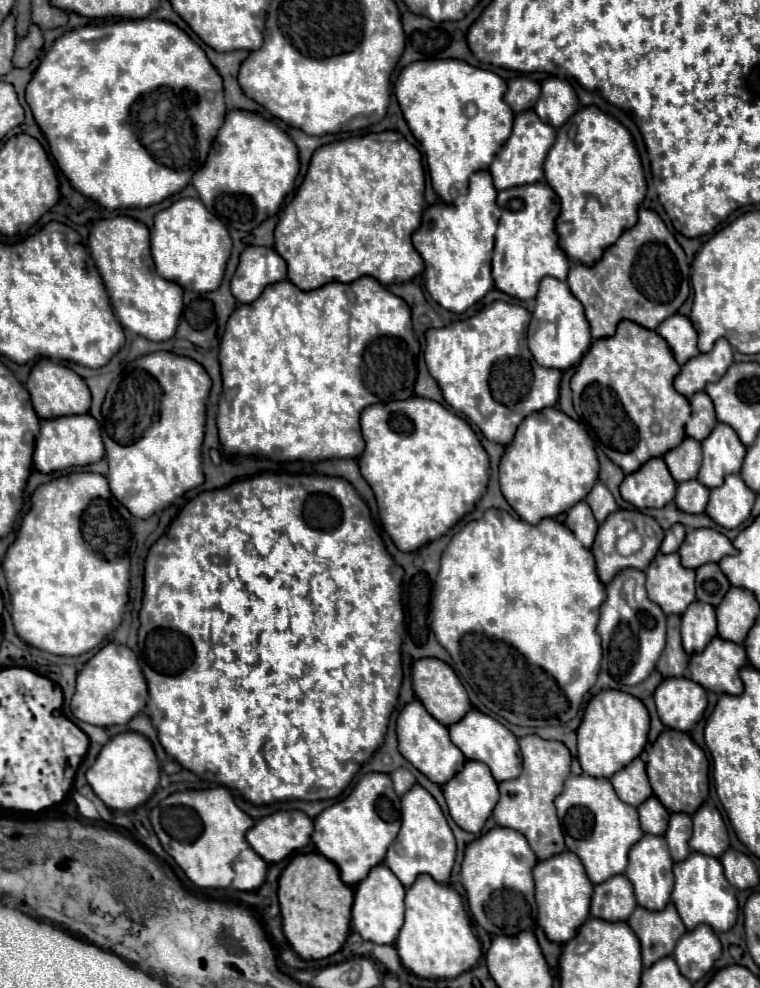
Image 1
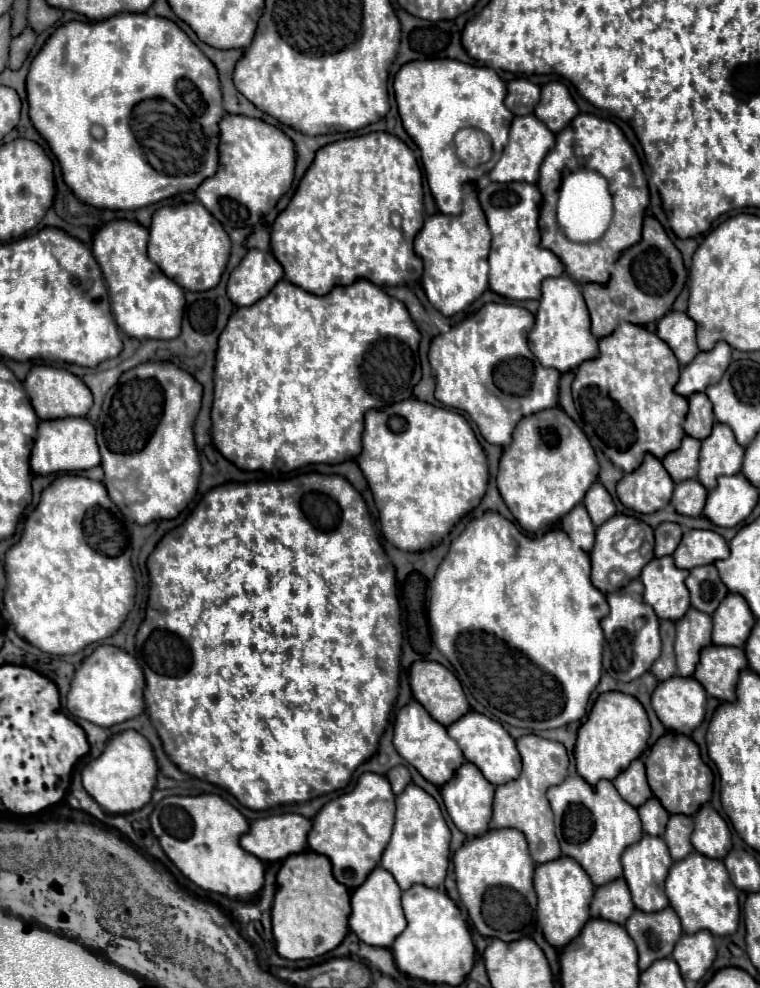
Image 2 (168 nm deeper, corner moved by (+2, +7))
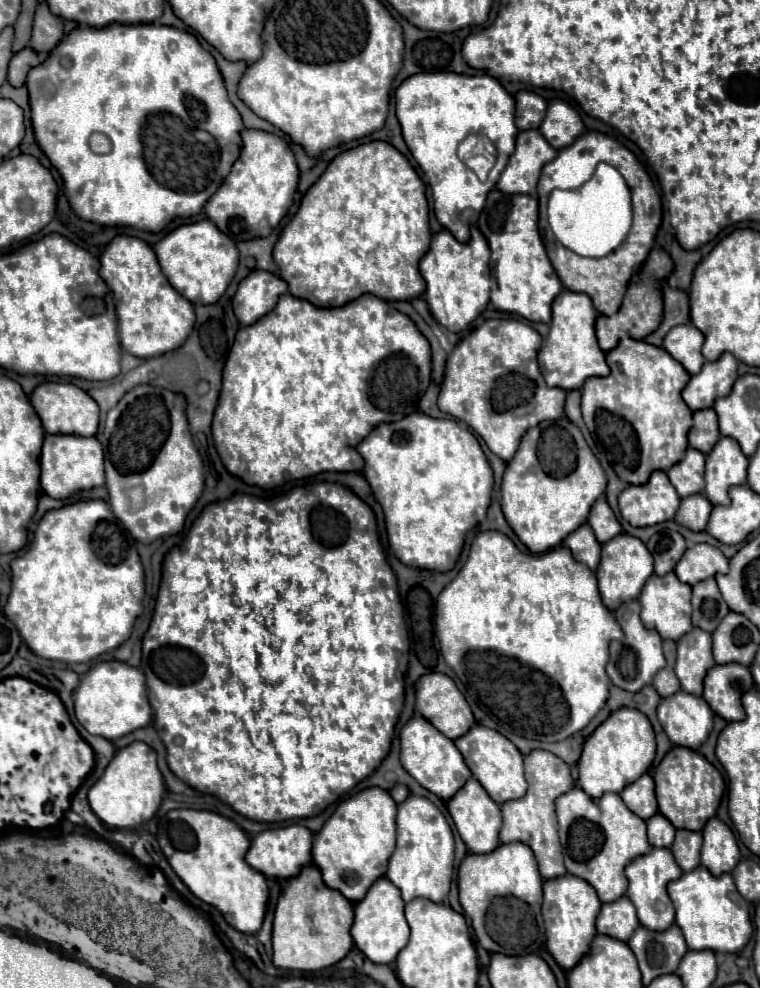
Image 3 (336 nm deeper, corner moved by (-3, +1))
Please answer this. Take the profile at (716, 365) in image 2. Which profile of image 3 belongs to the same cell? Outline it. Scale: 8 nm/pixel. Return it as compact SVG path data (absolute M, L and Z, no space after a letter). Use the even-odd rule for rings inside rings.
M725 353L717 361L707 361L703 369L689 379L683 391L683 399L691 411L699 411L701 407L713 407L715 399L729 395L735 379L737 359Z

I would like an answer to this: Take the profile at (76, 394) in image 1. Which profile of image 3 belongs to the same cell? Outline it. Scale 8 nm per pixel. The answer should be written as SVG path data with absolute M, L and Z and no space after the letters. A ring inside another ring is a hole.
M43 383L33 395L31 403L45 427L51 435L95 435L99 427L99 407L83 389L71 383Z

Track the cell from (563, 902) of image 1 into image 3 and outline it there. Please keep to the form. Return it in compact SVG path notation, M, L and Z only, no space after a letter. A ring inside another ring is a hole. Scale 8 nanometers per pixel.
M563 875L557 879L549 879L543 883L543 921L545 921L545 937L547 949L557 961L561 969L573 969L585 951L589 951L589 943L597 935L595 919L601 909L601 901L595 889L575 875Z

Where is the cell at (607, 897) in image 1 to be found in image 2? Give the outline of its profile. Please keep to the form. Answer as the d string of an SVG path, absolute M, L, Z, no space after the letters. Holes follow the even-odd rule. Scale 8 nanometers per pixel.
M614 879L606 885L596 887L592 905L590 905L590 915L596 919L608 919L618 925L624 925L624 921L632 915L634 903L630 897L630 889L626 881Z

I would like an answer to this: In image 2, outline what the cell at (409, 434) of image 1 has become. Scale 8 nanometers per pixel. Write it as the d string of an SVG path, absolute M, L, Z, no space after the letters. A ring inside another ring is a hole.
M416 397L382 409L370 409L366 413L362 453L356 461L372 489L384 537L402 551L426 551L432 545L438 545L456 521L480 503L488 485L488 463L484 449L480 447L464 415L430 405Z

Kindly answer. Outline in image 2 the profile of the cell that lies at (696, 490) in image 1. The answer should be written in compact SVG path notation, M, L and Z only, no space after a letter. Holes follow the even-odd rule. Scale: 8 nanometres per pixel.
M688 479L688 481L680 481L680 485L674 487L672 505L682 515L698 517L702 513L702 509L704 509L706 497L708 497L706 487L696 479Z

